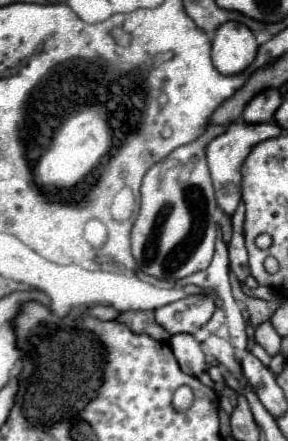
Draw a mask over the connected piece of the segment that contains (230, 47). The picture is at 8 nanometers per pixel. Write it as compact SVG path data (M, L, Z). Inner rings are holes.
M225 22L215 30L211 60L221 74L239 74L255 58L257 48L259 44L245 24Z

